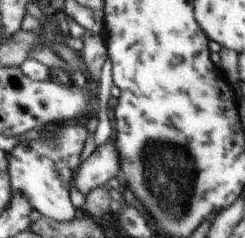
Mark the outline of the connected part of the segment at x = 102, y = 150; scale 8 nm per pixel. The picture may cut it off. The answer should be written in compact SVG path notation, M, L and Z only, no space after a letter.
M107 140L97 146L76 170L73 183L77 191L85 196L92 189L107 185L113 177L121 177L121 159L115 141Z

